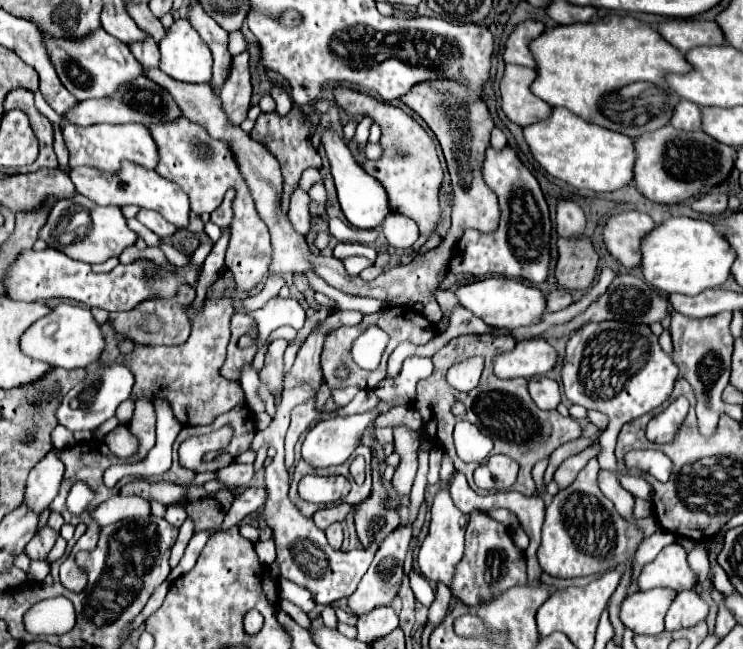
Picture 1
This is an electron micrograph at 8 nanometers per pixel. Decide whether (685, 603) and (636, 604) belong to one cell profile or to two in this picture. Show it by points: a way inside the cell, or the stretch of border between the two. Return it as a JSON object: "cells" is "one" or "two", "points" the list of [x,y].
{"cells":"two","points":[[665,630],[664,622],[667,611],[671,607],[672,602],[675,601],[678,592]]}

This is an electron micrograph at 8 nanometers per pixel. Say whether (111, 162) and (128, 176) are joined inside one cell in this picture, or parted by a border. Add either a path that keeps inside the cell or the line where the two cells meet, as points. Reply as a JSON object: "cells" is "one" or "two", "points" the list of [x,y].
{"cells":"two","points":[[70,168],[94,167],[108,174],[118,174],[124,162],[131,162],[148,170],[155,170]]}

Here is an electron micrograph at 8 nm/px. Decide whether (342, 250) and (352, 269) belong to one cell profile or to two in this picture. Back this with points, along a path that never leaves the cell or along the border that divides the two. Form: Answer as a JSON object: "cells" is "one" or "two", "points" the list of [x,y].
{"cells":"two","points":[[342,260],[348,259],[352,256],[361,256],[366,257],[372,264]]}

